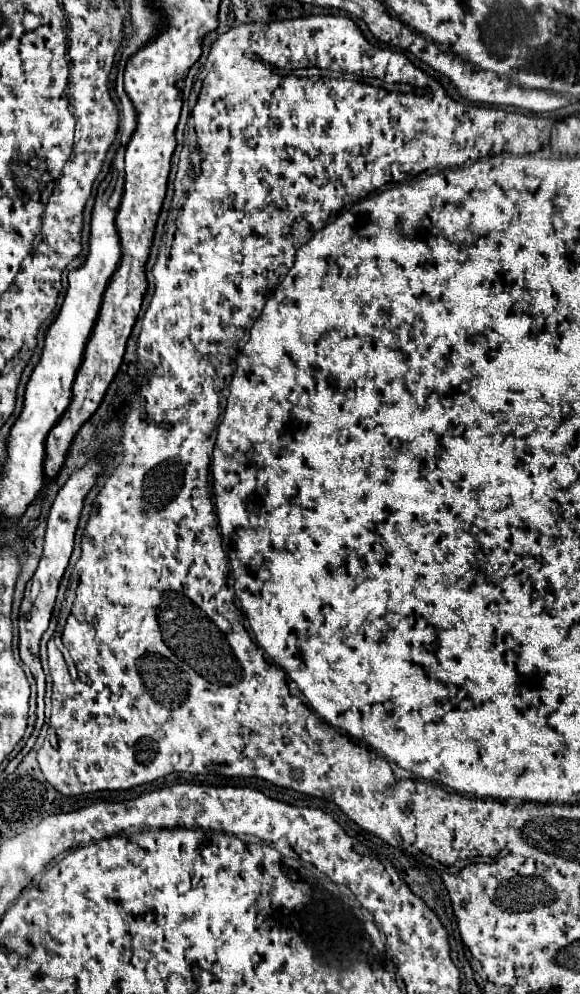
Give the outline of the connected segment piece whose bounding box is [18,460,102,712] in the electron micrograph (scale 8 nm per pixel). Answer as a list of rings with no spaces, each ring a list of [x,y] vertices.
[[[90,460],[82,470],[74,472],[68,482],[62,486],[62,490],[58,492],[50,514],[48,514],[48,526],[46,526],[46,538],[44,538],[44,554],[40,558],[38,570],[34,572],[34,576],[30,578],[30,582],[26,584],[26,592],[24,592],[24,600],[20,606],[20,618],[18,618],[18,628],[20,628],[20,658],[22,662],[30,668],[30,672],[36,678],[36,686],[38,686],[38,710],[42,712],[44,706],[44,692],[46,692],[46,682],[44,682],[44,670],[38,658],[38,644],[42,634],[48,628],[50,616],[52,616],[52,608],[54,608],[54,600],[56,600],[56,592],[58,592],[58,584],[60,578],[68,566],[72,548],[74,548],[74,532],[78,526],[78,518],[82,512],[82,502],[88,494],[88,490],[94,486],[96,476],[102,472],[100,464],[96,460]]]

